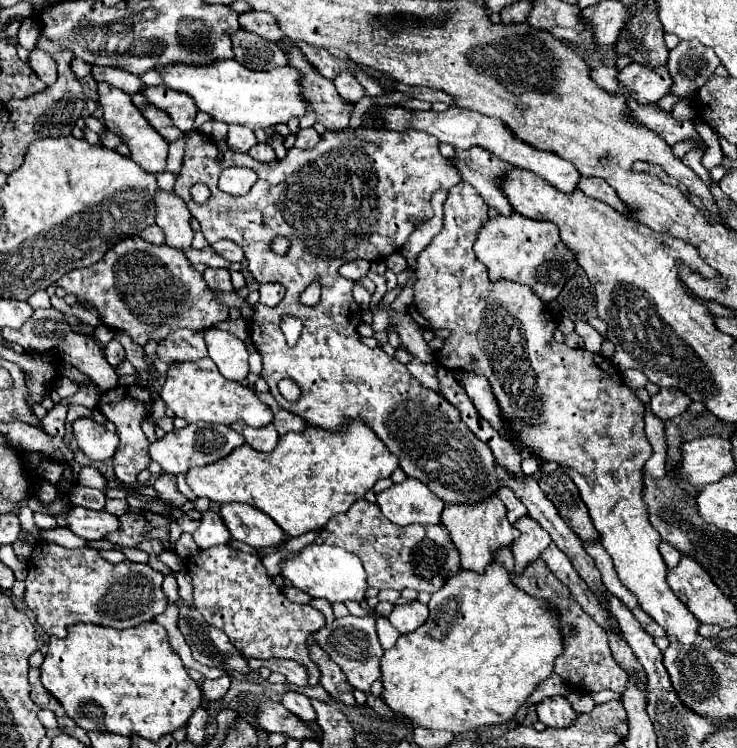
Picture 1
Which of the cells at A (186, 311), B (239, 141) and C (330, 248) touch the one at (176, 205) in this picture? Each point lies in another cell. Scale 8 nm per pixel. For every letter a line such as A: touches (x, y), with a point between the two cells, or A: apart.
A: touches (174, 248)
B: apart
C: touches (183, 202)

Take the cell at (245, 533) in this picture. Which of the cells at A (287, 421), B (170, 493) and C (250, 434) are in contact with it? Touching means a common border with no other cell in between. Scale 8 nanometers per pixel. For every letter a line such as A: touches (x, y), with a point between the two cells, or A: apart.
A: apart
B: apart
C: apart

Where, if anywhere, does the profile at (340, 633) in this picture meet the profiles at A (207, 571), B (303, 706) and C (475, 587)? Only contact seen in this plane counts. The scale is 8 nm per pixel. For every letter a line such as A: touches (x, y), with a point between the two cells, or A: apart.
A: touches (319, 629)
B: apart
C: touches (380, 664)

